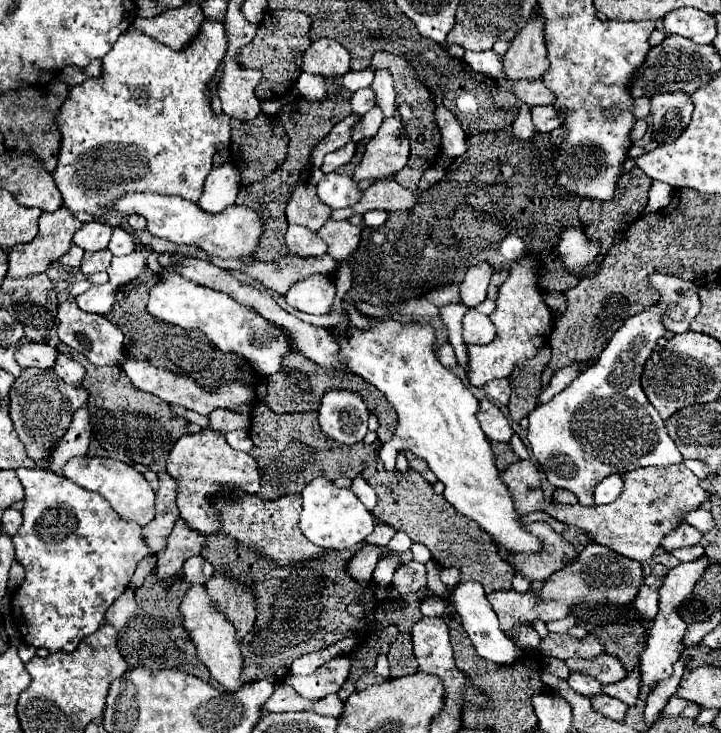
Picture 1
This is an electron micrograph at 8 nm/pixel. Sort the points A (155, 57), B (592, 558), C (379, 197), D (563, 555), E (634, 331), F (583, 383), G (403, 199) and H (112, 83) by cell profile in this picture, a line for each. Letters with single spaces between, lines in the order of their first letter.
A H
B
C G
D
E F

